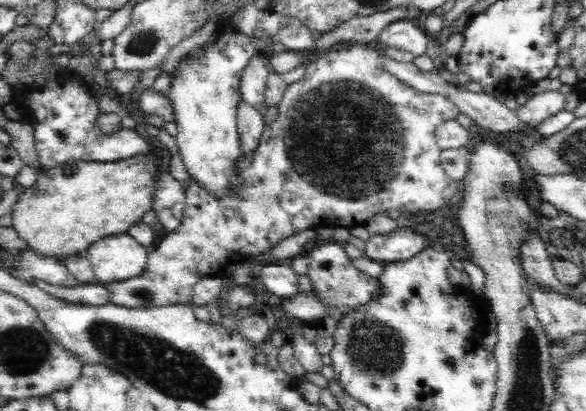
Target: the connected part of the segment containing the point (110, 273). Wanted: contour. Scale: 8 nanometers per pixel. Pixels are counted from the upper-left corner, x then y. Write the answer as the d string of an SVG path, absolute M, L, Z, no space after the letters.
M124 233L90 246L84 254L98 283L110 286L142 275L147 266L149 248L142 247Z

